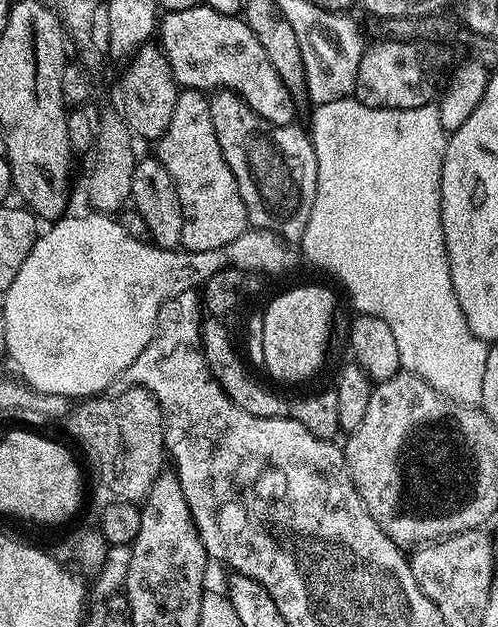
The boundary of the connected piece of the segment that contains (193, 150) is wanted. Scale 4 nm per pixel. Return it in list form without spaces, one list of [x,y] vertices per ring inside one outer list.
[[[183,89],[179,93],[172,112],[172,120],[168,120],[168,128],[162,137],[157,139],[156,146],[158,146],[156,157],[164,164],[164,168],[168,168],[168,176],[172,176],[172,180],[176,184],[176,192],[180,196],[180,208],[184,216],[182,246],[192,252],[208,252],[232,244],[232,240],[236,240],[236,236],[240,236],[248,229],[246,209],[244,200],[236,188],[232,168],[228,168],[228,164],[220,152],[220,144],[216,140],[216,128],[212,128],[210,99],[203,91]]]

